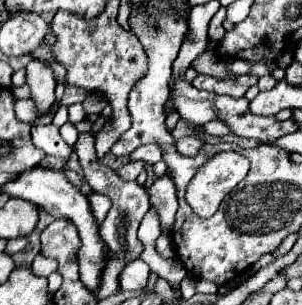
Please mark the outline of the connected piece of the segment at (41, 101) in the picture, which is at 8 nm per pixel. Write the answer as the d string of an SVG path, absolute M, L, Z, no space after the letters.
M32 58L28 62L26 70L28 70L26 82L32 90L32 100L36 102L38 112L46 114L54 102L54 88L56 88L54 72L46 62L42 62L38 58Z

